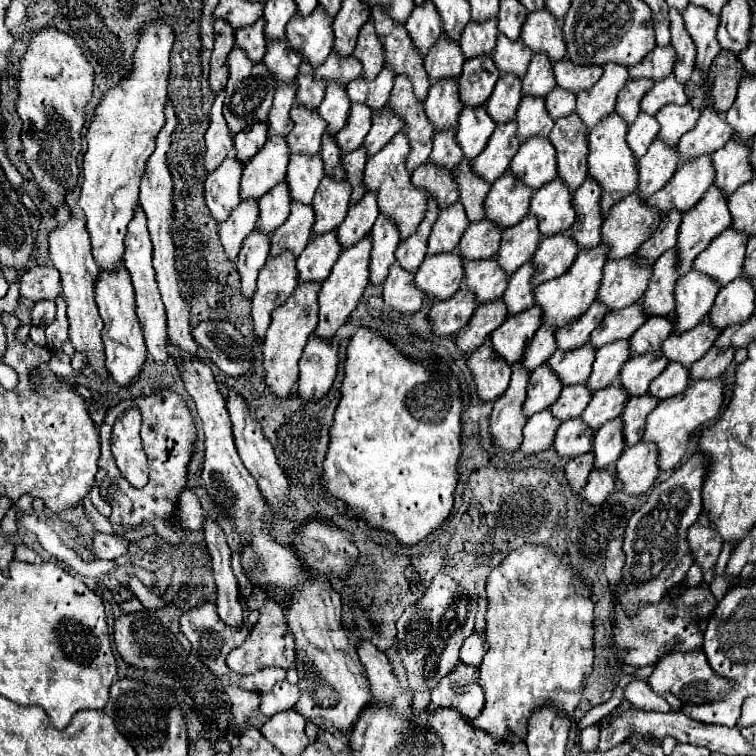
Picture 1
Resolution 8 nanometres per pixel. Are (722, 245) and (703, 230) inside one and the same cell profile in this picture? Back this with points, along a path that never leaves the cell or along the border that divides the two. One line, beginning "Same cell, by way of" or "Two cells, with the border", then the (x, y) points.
Two cells, with the border (692, 271), (697, 256), (721, 232), (730, 228)

